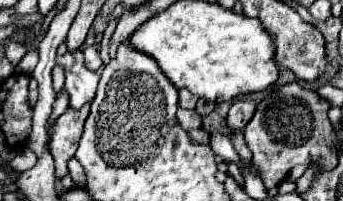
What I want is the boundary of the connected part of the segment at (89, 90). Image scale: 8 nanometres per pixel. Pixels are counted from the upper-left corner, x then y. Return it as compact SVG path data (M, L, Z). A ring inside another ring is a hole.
M81 50L65 52L63 56L57 56L57 64L65 70L67 80L67 92L71 96L71 108L81 108L85 102L91 102L99 84L97 72L91 72L85 68Z

